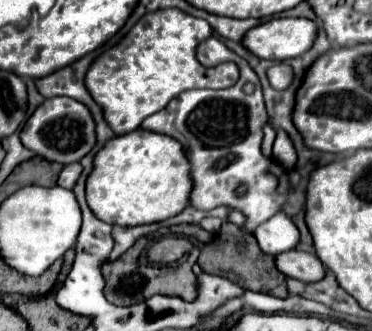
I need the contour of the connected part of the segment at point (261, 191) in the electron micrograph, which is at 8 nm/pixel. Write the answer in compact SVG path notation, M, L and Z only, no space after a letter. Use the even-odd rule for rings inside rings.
M206 38L196 48L196 58L204 66L214 66L222 62L234 62L240 68L240 78L232 88L226 90L188 90L178 98L170 100L166 108L148 116L142 122L144 130L154 130L178 140L190 160L190 206L196 210L212 210L216 206L230 206L248 216L250 224L262 224L282 210L288 202L288 216L298 214L304 208L304 188L290 190L286 170L266 158L260 152L260 130L264 122L268 124L268 114L264 108L262 88L256 72L238 54L228 50L220 40ZM252 82L254 92L244 94L242 86ZM244 184L244 196L236 194L236 188Z

